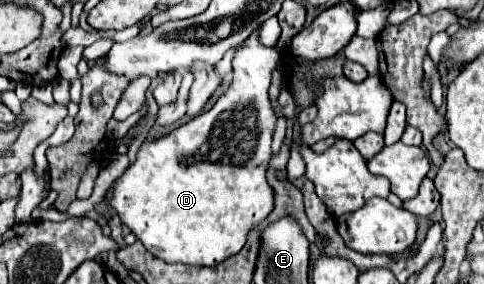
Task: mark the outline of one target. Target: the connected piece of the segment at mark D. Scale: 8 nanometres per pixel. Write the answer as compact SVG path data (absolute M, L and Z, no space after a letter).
M253 33L233 57L233 83L203 115L177 127L169 135L145 141L135 163L113 185L111 205L121 217L121 223L145 245L147 251L167 263L185 263L211 267L239 253L247 241L247 233L259 227L273 211L273 189L267 185L265 169L271 159L271 133L275 129L275 113L269 103L267 89L271 71L277 67L279 53L267 49Z

